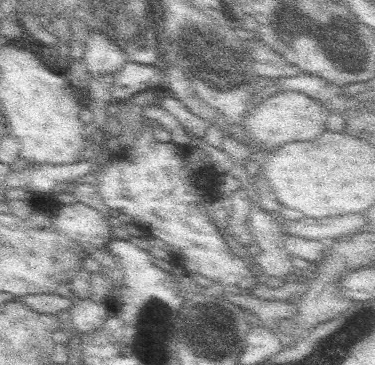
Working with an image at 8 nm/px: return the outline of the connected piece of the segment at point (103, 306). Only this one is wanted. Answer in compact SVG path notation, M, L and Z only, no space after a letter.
M87 298L75 299L68 310L75 329L84 334L101 328L108 317L109 303L100 303Z

